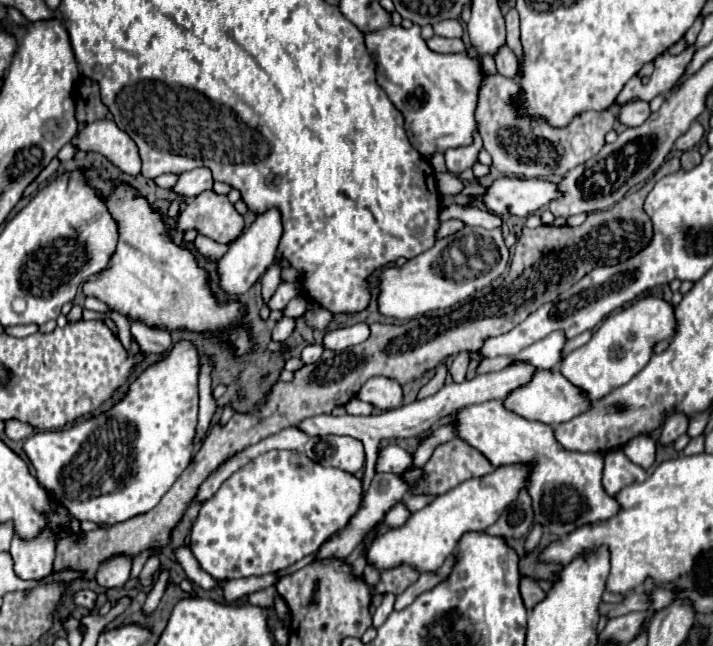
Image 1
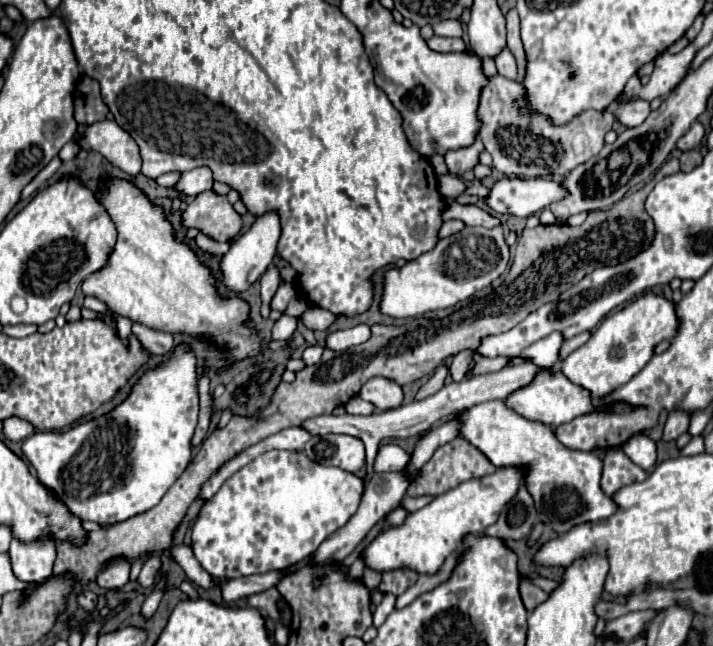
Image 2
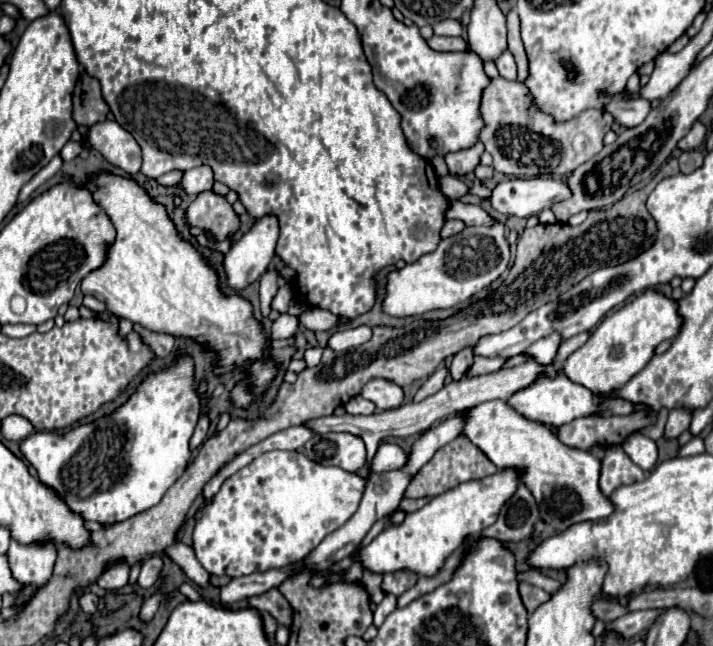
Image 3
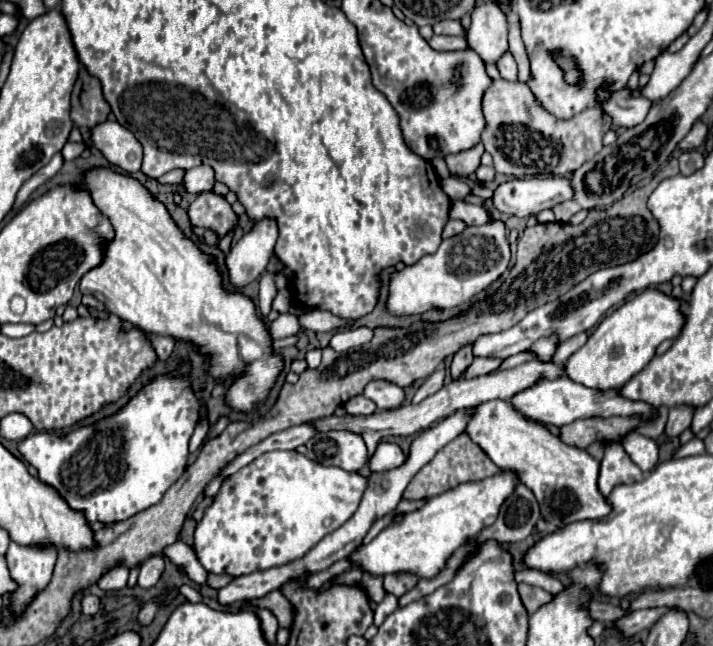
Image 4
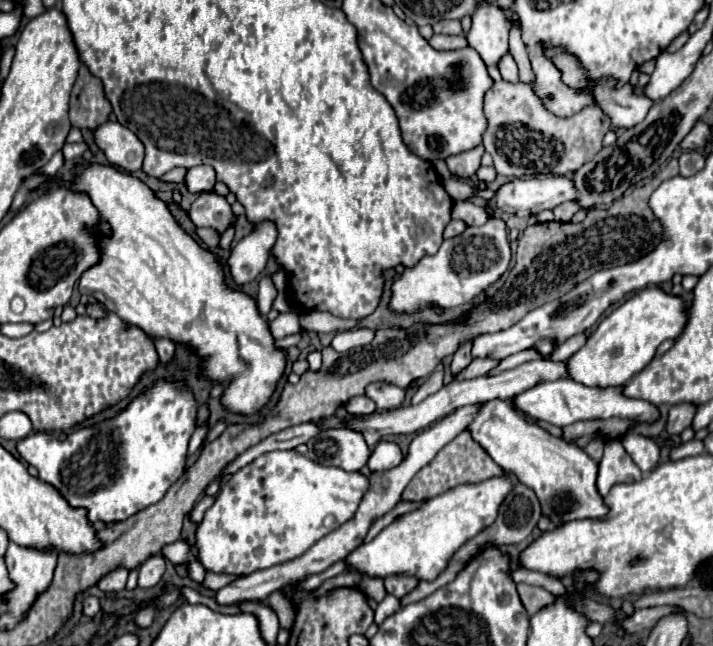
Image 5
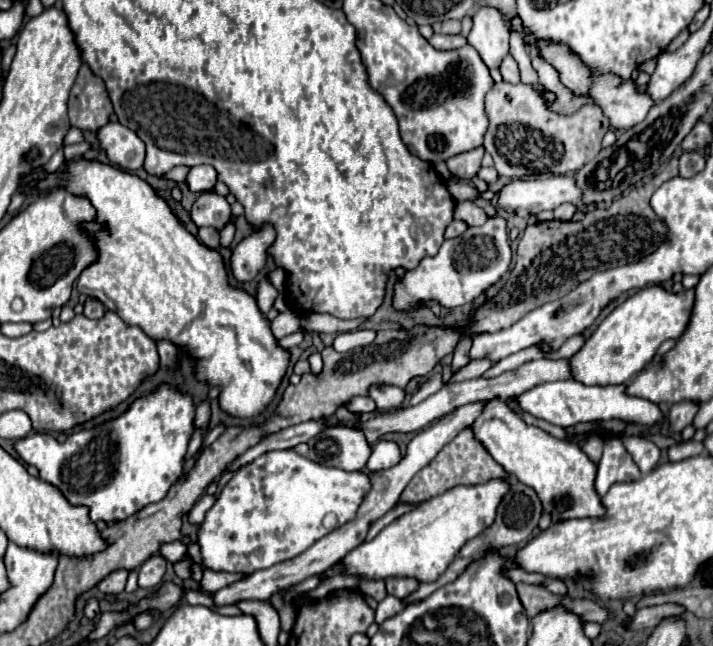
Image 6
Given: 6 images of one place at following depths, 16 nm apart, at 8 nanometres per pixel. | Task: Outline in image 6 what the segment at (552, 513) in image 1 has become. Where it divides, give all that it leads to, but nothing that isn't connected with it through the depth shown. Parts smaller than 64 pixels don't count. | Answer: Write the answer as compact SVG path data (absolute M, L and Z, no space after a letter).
M490 400L470 428L474 438L506 472L536 490L544 514L550 514L554 524L560 520L604 516L606 508L594 488L596 462L592 462L578 444L554 438L542 428L526 424L504 400Z

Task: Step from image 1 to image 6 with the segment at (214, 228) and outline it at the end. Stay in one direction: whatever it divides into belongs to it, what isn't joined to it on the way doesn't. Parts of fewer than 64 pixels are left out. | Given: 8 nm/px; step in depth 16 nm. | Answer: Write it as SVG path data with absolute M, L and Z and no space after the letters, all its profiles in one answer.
M204 192L198 196L198 200L192 204L190 218L196 226L212 226L218 232L232 222L232 210L224 196L216 192Z

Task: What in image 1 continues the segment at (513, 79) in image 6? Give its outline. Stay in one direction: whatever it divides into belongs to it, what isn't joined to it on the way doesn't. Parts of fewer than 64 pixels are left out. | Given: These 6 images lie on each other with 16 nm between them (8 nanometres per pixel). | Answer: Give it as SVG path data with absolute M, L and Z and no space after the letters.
M508 44L500 46L500 50L494 54L496 60L496 70L506 76L506 78L514 78L516 70L518 70L518 60L514 56L514 52L508 48Z

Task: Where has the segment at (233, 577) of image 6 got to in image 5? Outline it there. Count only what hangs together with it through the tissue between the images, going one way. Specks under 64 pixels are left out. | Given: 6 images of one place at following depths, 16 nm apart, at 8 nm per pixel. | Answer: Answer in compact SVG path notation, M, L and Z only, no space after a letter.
M208 572L206 580L204 580L204 586L210 588L210 590L220 590L226 584L230 584L232 580L236 580L236 576L216 576L214 572Z

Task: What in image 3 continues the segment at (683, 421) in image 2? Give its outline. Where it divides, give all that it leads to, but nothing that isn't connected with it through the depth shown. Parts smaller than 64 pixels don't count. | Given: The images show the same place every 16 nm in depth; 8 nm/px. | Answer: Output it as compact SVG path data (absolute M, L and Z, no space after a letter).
M682 408L670 410L670 416L668 416L668 422L666 422L666 428L664 428L664 440L674 440L682 432L686 432L690 418L692 418L692 414L688 410L682 410Z

